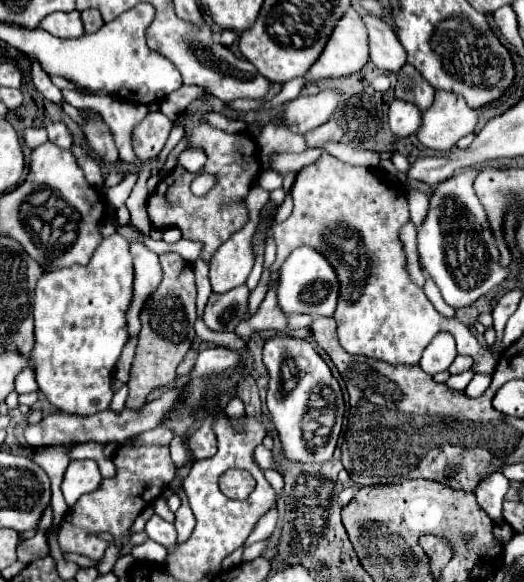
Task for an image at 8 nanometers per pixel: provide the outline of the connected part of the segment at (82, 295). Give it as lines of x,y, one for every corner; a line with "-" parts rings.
112,233
100,243
90,265
58,269
58,271
44,273
40,277
36,287
36,299
34,299
36,345
30,359
34,361
36,367
36,381
40,391
62,413
94,415
98,411
108,409
114,395
110,389
112,371
122,353
122,347
128,341
124,313
132,299
132,281
134,281
132,255
126,239
120,233

